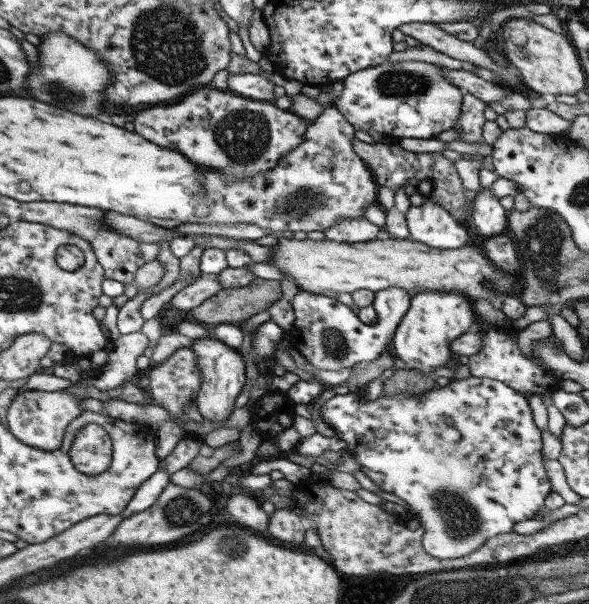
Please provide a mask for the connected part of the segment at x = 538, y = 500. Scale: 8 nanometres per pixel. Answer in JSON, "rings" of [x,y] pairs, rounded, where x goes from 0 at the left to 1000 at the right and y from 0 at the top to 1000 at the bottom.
{"rings":[[[796,621],[706,654],[671,651],[635,662],[621,662],[615,647],[569,652],[540,680],[542,695],[562,705],[587,735],[582,748],[606,763],[610,781],[643,811],[681,825],[694,838],[718,876],[715,904],[739,924],[789,921],[829,891],[868,881],[874,864],[913,858],[915,841],[935,813],[920,767],[919,712],[905,699],[895,661],[846,629]]]}

